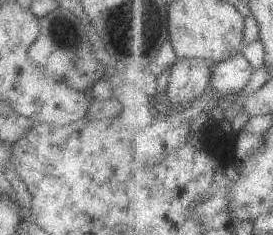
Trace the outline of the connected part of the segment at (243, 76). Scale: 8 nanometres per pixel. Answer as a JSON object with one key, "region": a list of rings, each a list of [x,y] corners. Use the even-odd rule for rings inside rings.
{"region":[[[240,52],[215,67],[211,87],[222,93],[242,91],[250,83],[255,69],[243,52]]]}

